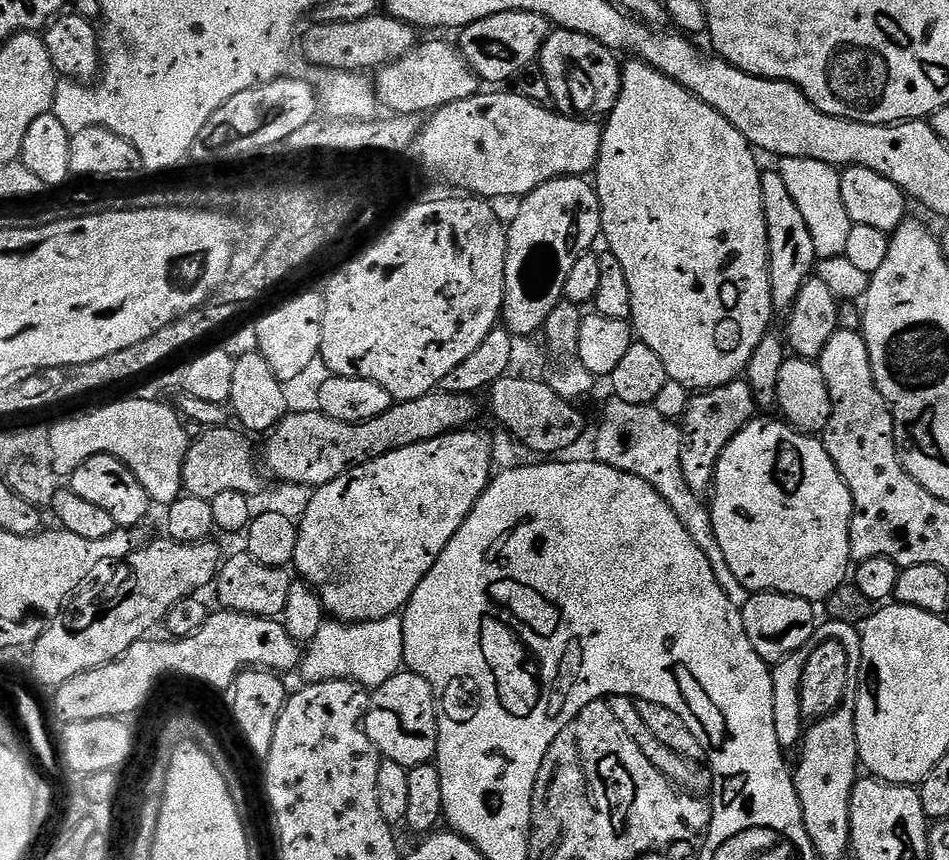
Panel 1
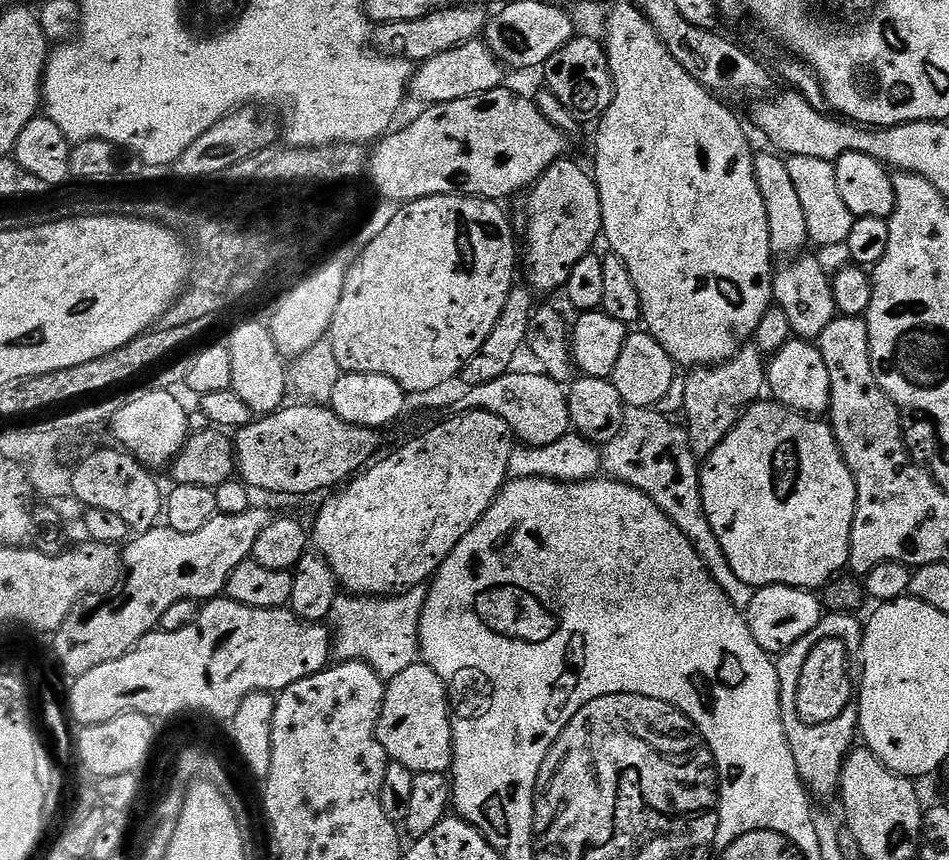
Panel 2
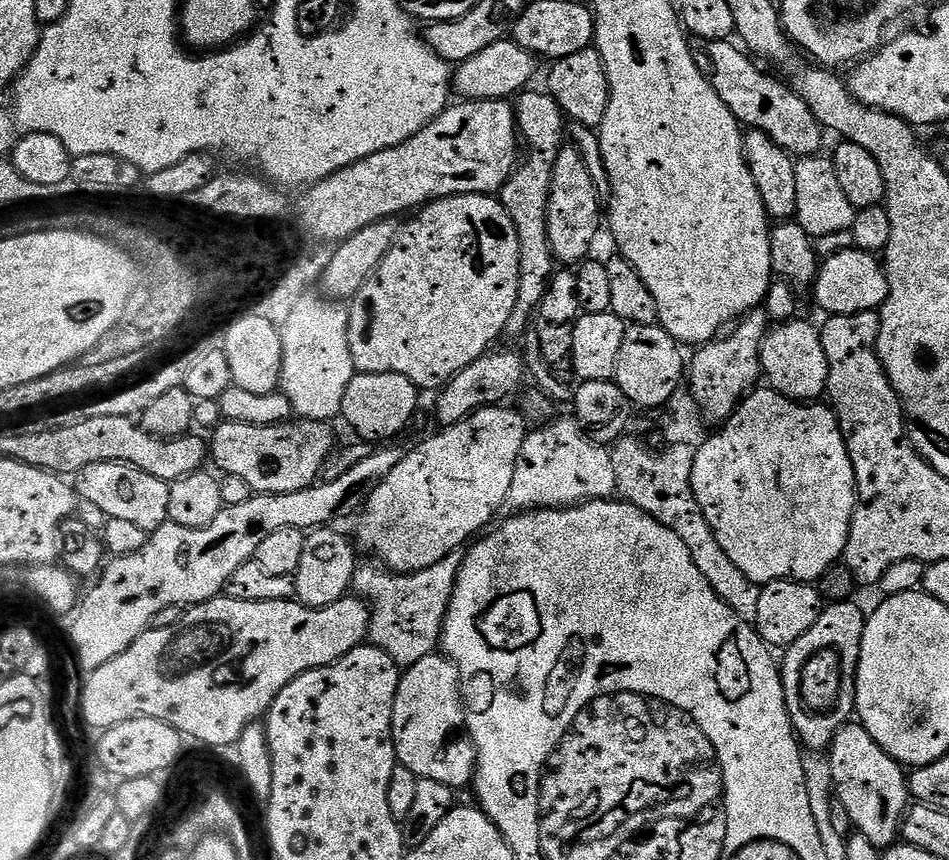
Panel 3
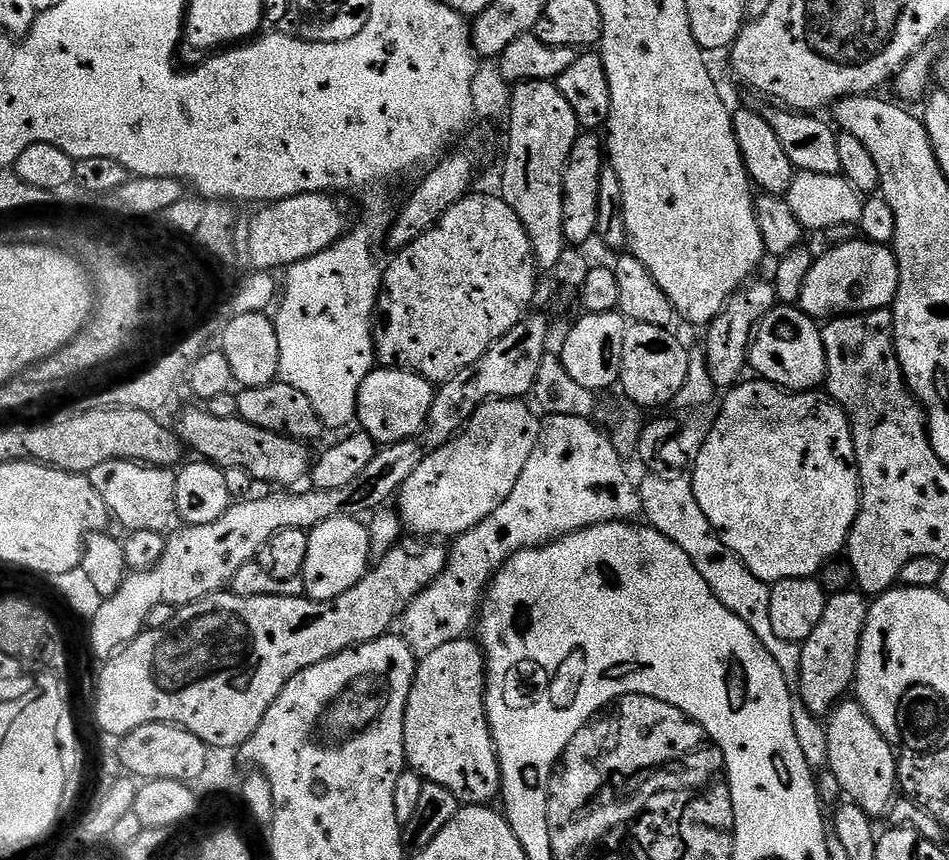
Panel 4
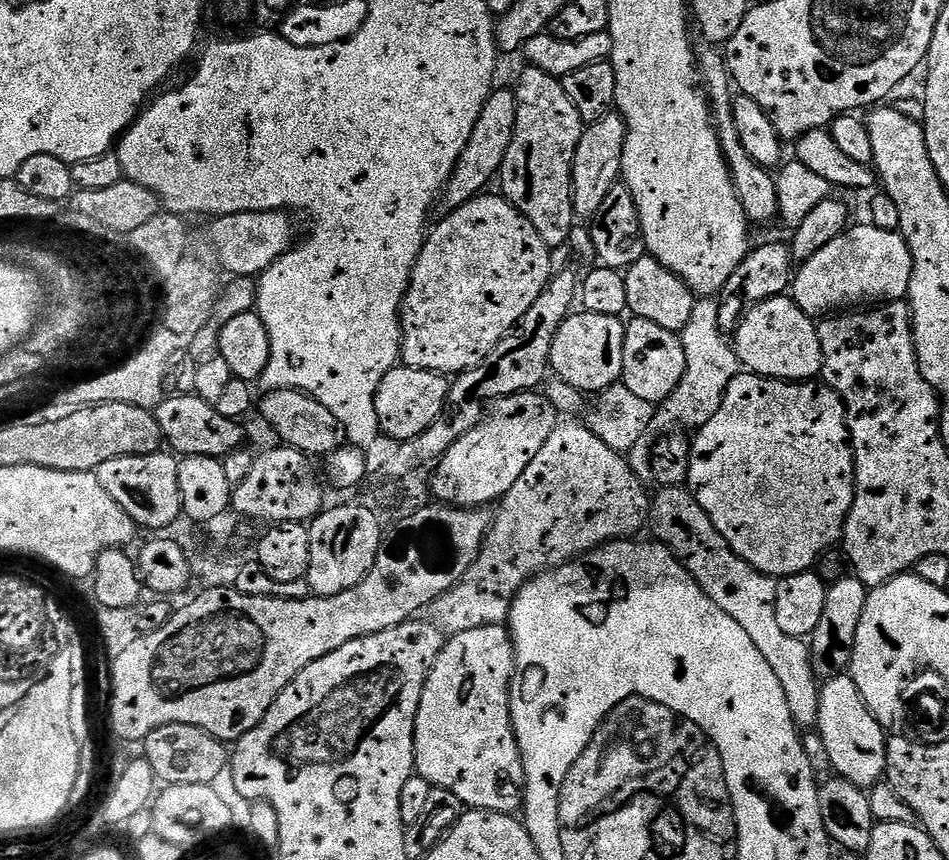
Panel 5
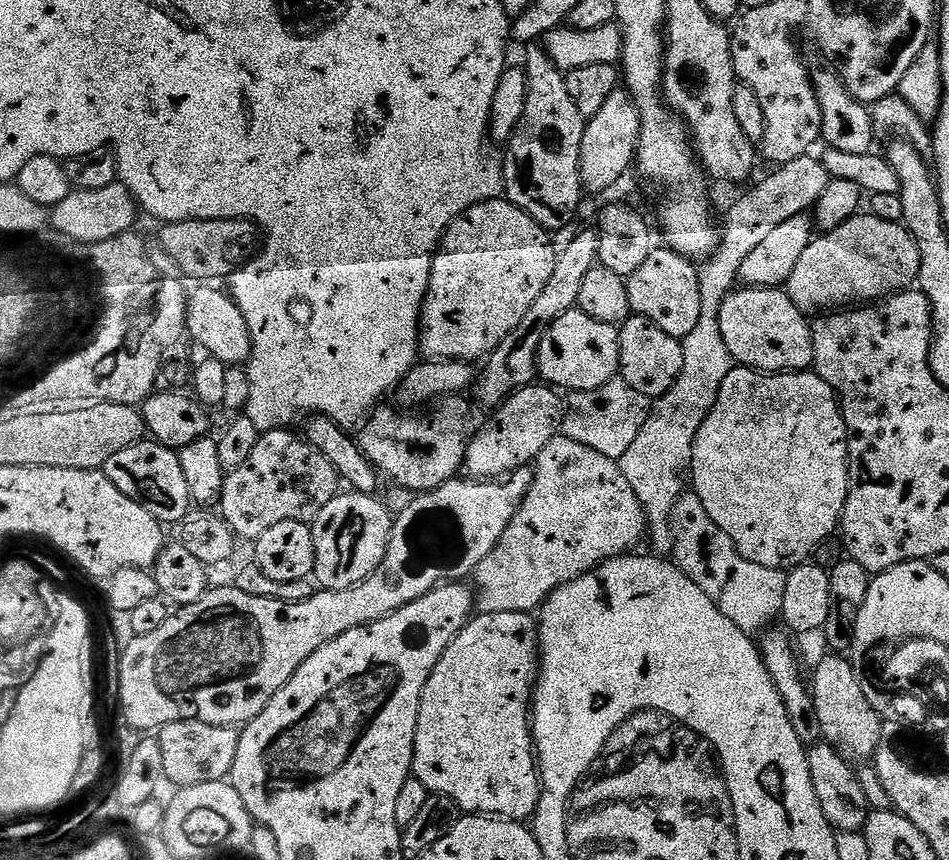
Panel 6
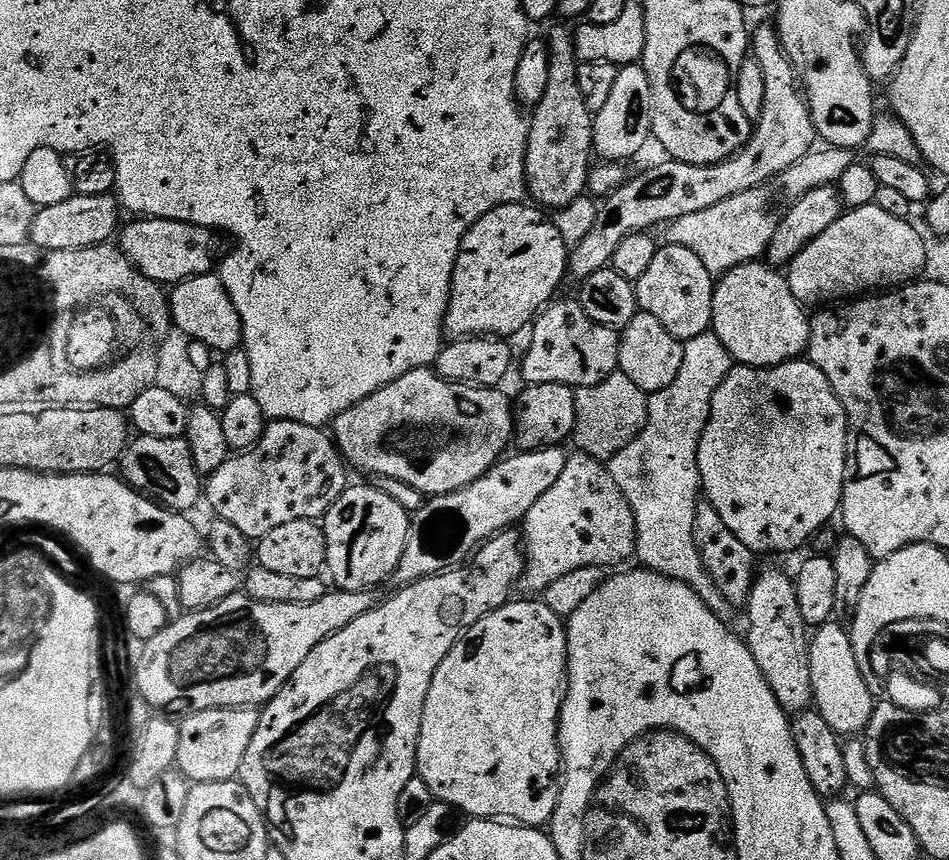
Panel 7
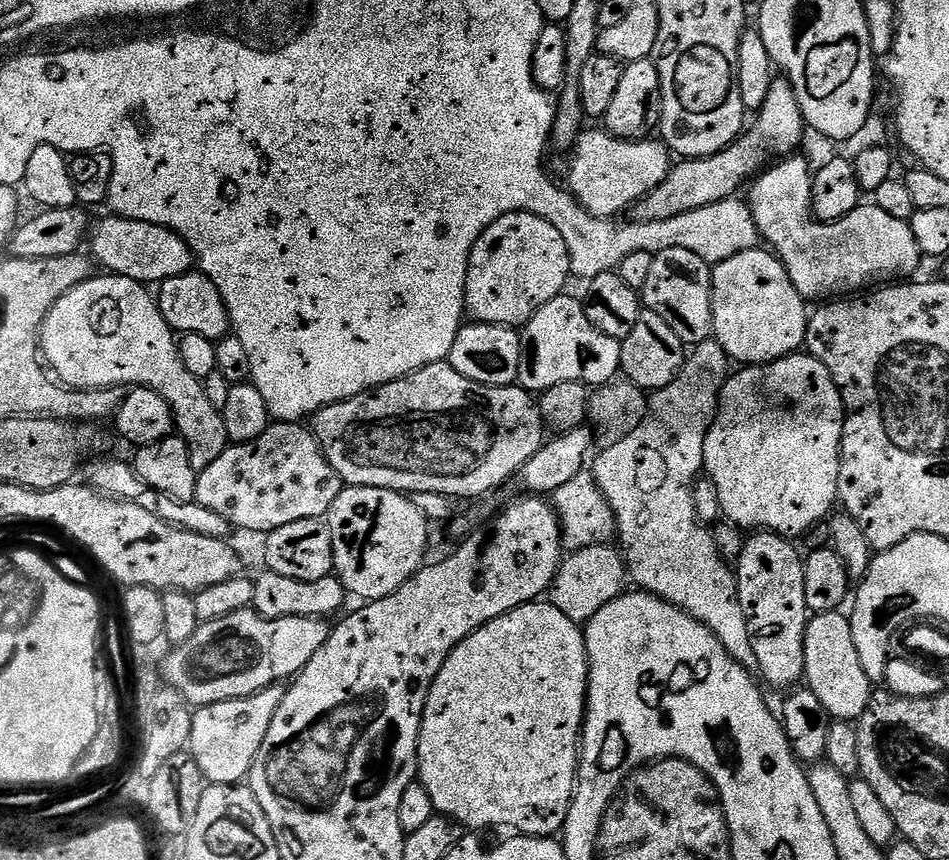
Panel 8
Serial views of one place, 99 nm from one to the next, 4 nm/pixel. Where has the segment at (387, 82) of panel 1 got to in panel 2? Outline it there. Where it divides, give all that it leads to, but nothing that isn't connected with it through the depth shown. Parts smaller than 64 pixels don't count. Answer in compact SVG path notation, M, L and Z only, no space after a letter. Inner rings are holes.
M483 39L471 40L469 44L448 50L446 54L438 54L438 58L430 58L419 65L418 71L413 75L410 85L411 99L421 100L421 105L431 106L445 104L446 102L458 102L458 98L470 98L478 94L486 94L490 90L501 87L505 83L506 69L500 61L494 58L494 54L485 47Z

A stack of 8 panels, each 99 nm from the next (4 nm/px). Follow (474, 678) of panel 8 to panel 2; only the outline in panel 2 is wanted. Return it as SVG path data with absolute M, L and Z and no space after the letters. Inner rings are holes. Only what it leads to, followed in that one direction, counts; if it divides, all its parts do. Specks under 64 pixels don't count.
M417 662L406 666L402 674L385 683L376 737L389 761L406 766L413 774L447 773L451 769L452 714L448 706L448 687L428 664Z

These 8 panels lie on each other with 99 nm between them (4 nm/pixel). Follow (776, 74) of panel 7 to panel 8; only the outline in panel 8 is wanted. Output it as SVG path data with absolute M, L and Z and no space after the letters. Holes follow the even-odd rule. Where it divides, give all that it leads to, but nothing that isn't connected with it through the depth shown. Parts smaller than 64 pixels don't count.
M787 78L773 79L770 94L755 113L750 127L728 148L713 156L703 156L700 160L681 159L673 163L666 178L650 194L643 196L634 206L636 220L665 220L683 212L698 210L702 206L717 204L735 197L740 187L747 185L757 174L765 171L773 162L787 158L797 151L804 140L806 125L804 115L798 106L792 84Z

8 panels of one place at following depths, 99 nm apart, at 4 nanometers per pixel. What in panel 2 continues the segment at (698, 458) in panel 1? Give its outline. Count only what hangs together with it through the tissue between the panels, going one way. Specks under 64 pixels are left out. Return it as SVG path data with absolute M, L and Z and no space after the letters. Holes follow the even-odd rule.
M754 346L741 348L734 358L725 360L723 364L697 368L687 373L688 381L684 384L684 416L688 419L686 435L688 446L693 455L703 458L712 453L715 448L726 438L726 434L737 422L744 417L745 412L761 399L766 392L766 360Z

